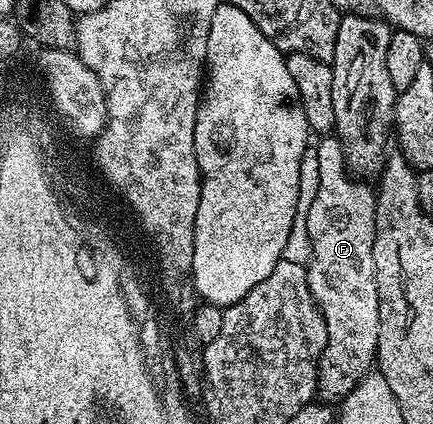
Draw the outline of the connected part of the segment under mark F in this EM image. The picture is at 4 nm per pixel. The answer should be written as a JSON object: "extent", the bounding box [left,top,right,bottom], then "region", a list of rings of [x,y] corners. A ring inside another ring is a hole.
{"extent":[306,136,380,404],"region":[[[324,136],[314,146],[318,156],[318,192],[306,211],[306,232],[312,245],[312,261],[308,263],[310,296],[326,320],[326,348],[320,357],[320,371],[316,377],[316,392],[324,404],[339,403],[373,369],[378,344],[380,301],[374,276],[374,236],[376,235],[376,191],[367,181],[355,177],[346,164],[342,144],[335,136]]]}

